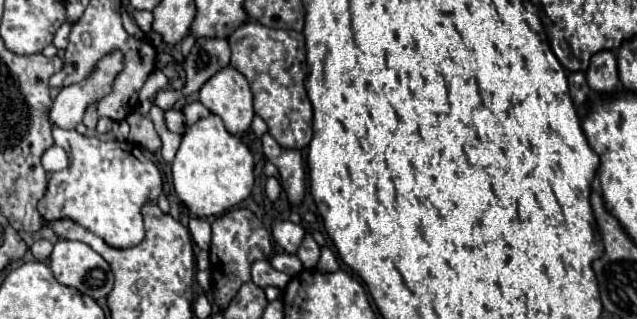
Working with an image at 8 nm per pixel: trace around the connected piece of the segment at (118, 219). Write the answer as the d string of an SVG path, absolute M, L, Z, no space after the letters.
M52 126L52 134L54 144L66 150L70 164L68 168L50 174L48 190L38 202L44 220L72 218L112 248L132 248L140 244L144 238L142 206L146 202L156 204L162 192L162 178L154 162L144 158L144 152L130 142L98 140L58 126Z

